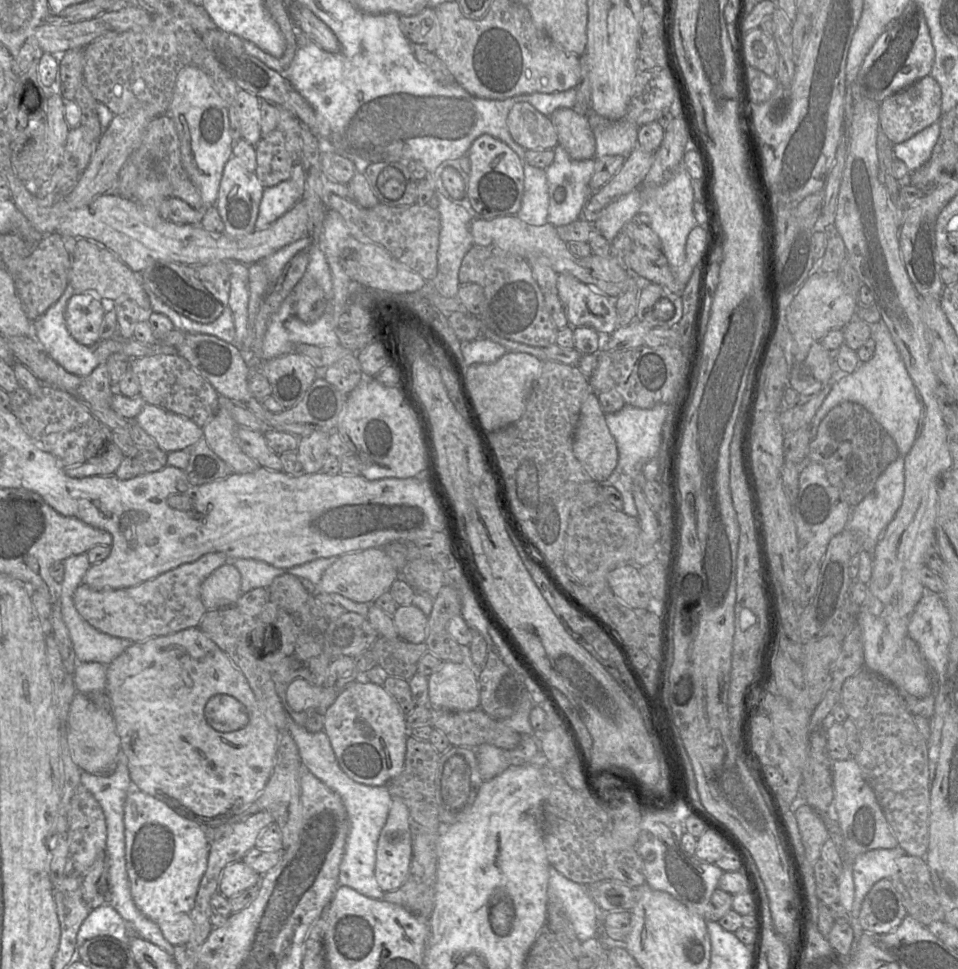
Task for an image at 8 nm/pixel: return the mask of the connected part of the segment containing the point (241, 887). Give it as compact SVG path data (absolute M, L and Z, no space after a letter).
M243 861L228 864L222 871L218 891L230 899L260 883L262 876Z

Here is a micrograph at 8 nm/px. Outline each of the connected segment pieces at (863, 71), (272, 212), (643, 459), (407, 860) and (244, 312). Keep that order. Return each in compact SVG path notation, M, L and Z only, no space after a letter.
M911 1L875 41L863 60L855 82L863 97L880 103L888 96L930 75L934 57L935 50L924 13Z
M290 180L264 188L255 223L255 231L268 228L300 199L301 196Z
M662 403L652 408L642 409L625 404L619 411L605 414L606 425L616 442L618 461L606 482L601 484L609 484L621 493L622 511L629 516L637 517L638 515L633 498L634 478L647 461L658 456L663 437L663 424L667 415L672 413L672 407L673 404Z
M400 798L392 804L376 846L375 878L381 890L401 887L409 875L412 860L412 829L409 811Z
M236 275L230 277L228 306L222 314L211 323L199 323L163 303L151 291L146 291L150 301L150 311L167 316L175 329L186 333L202 333L216 336L225 342L241 344L245 341L248 320L248 285Z

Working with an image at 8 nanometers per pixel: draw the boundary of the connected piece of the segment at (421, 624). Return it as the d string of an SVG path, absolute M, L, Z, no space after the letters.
M398 606L392 618L399 638L414 644L425 641L428 629L427 616L417 606Z

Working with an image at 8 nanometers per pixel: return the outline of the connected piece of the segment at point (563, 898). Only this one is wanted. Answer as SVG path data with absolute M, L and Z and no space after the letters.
M550 866L548 898L561 901L581 942L599 935L605 913L591 898L588 885L571 881Z

